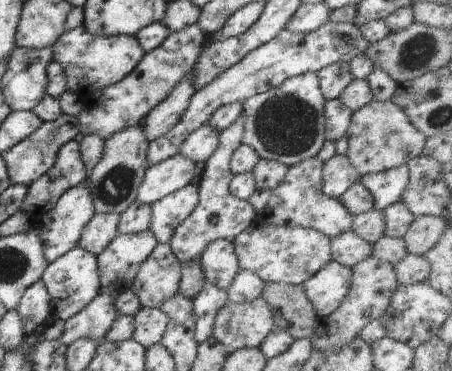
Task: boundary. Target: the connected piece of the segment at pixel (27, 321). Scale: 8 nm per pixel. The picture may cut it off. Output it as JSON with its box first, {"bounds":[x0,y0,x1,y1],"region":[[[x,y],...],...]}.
{"bounds":[16,280,51,334],"region":[[[42,280],[29,286],[20,299],[16,310],[24,322],[25,334],[32,334],[34,330],[42,328],[51,322],[50,296]]]}

